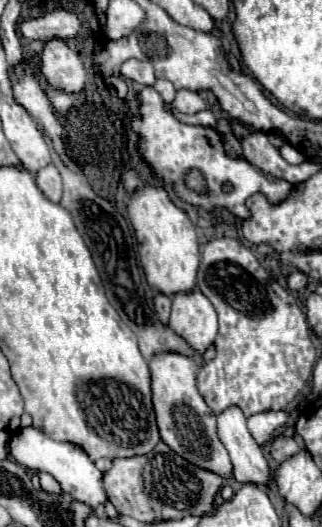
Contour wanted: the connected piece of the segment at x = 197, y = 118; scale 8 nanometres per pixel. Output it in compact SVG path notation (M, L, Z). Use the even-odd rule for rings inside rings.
M167 104L167 110L171 110L171 112L175 114L175 118L181 120L181 122L185 122L185 124L201 124L201 126L211 126L211 128L215 128L215 116L213 116L211 110L203 110L203 112L191 114L191 116L189 116L189 114L179 114L177 110L171 108L171 104Z

